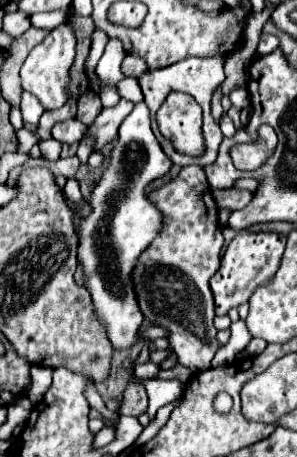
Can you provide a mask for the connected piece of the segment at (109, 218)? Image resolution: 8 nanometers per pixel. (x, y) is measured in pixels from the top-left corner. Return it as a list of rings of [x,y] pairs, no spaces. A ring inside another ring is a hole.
[[[138,102],[120,124],[112,162],[104,170],[104,176],[92,194],[92,212],[82,222],[82,238],[78,246],[78,260],[86,270],[86,288],[94,300],[98,318],[108,328],[108,338],[114,348],[128,348],[138,340],[136,332],[144,316],[134,296],[130,272],[140,252],[160,232],[162,222],[162,214],[144,196],[144,186],[164,176],[170,166],[170,158],[162,152],[156,136],[152,134],[150,112],[144,102]]]

